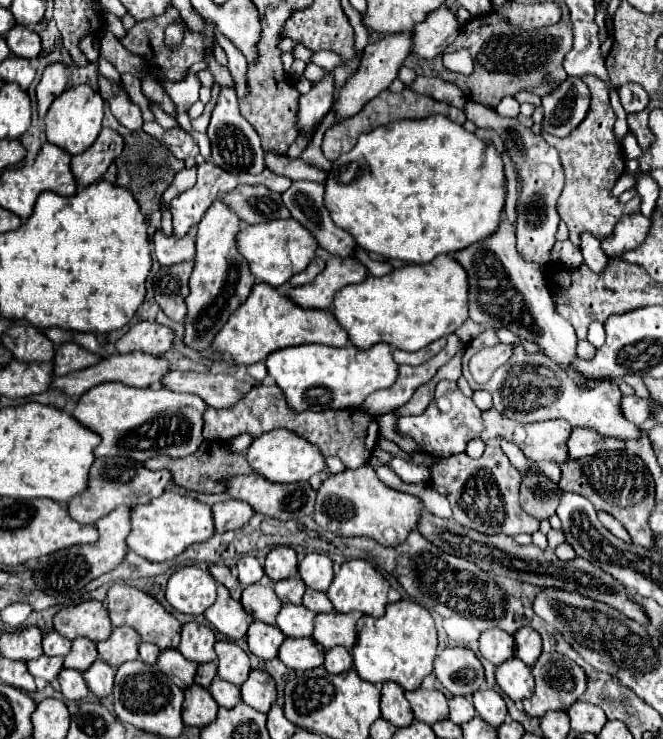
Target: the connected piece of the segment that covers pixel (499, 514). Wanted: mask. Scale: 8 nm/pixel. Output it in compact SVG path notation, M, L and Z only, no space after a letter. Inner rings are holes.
M488 444L480 458L468 458L466 454L454 454L450 458L438 458L430 466L430 486L444 494L454 510L454 520L462 526L474 528L484 534L534 534L538 520L526 514L518 502L520 472L508 462L502 448Z

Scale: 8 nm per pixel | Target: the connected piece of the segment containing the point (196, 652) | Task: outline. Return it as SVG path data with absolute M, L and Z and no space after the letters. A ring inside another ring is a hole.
M188 622L182 626L182 642L178 650L186 660L204 664L204 662L216 660L214 642L216 642L214 632L208 626L198 622Z

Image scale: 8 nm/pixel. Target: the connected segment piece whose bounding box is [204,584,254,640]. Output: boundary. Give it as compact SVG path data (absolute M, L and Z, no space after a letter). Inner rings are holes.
M218 584L218 598L216 602L204 612L206 620L216 626L218 632L228 636L230 640L238 640L246 636L248 626L254 622L250 614L242 608L240 602L234 602L228 594L228 590Z

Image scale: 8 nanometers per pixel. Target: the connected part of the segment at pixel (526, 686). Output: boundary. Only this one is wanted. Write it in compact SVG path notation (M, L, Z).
M510 658L508 662L504 662L504 664L500 664L496 668L496 684L514 702L530 698L532 690L534 690L532 672L518 658Z

